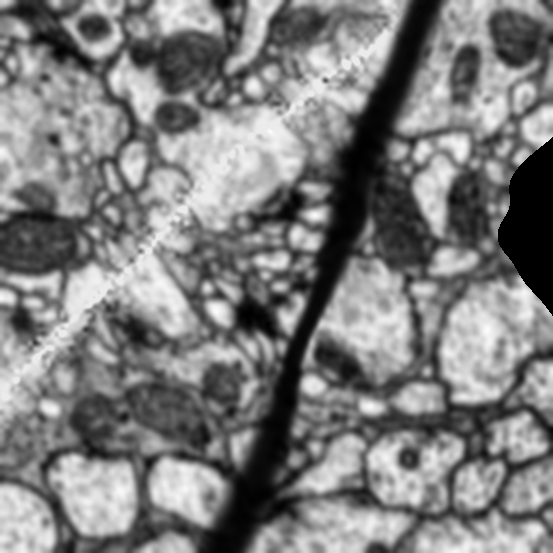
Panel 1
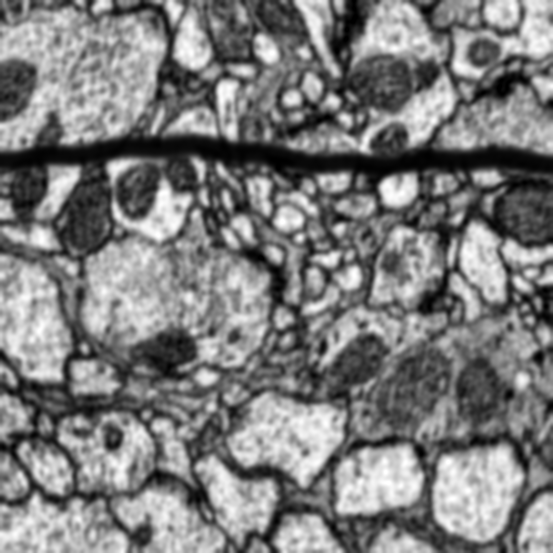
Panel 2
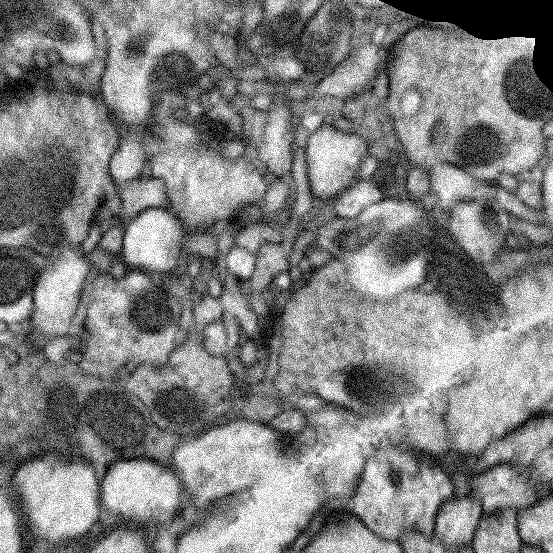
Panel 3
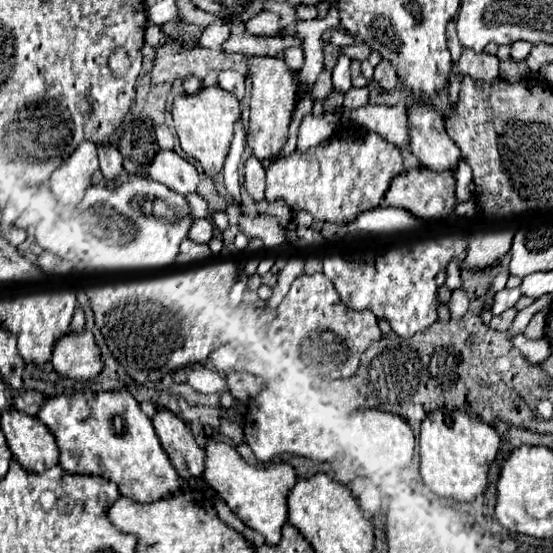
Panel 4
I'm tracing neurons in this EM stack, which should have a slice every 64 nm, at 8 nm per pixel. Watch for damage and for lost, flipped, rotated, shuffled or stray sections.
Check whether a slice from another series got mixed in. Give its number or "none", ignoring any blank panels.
none

